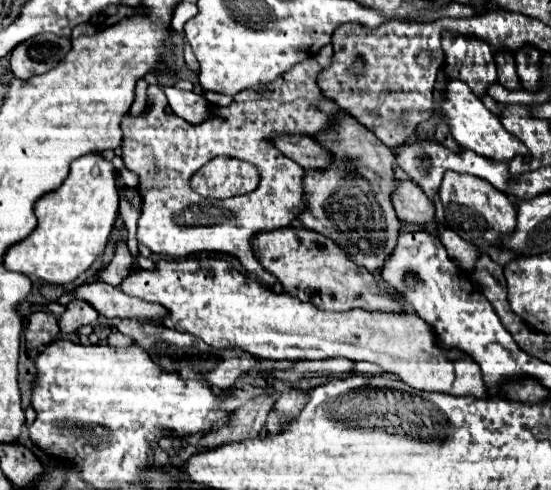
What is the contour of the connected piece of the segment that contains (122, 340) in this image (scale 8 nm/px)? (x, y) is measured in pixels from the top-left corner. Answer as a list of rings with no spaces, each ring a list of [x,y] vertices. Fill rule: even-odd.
[[[112,330],[107,337],[107,342],[109,345],[115,347],[124,347],[133,344],[134,339],[129,336],[123,335],[119,331]]]

